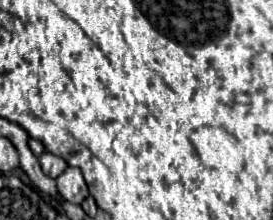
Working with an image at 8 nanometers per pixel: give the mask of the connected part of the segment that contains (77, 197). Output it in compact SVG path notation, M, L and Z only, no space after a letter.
M67 167L55 181L57 181L59 193L71 203L81 203L89 195L81 171L75 167Z

